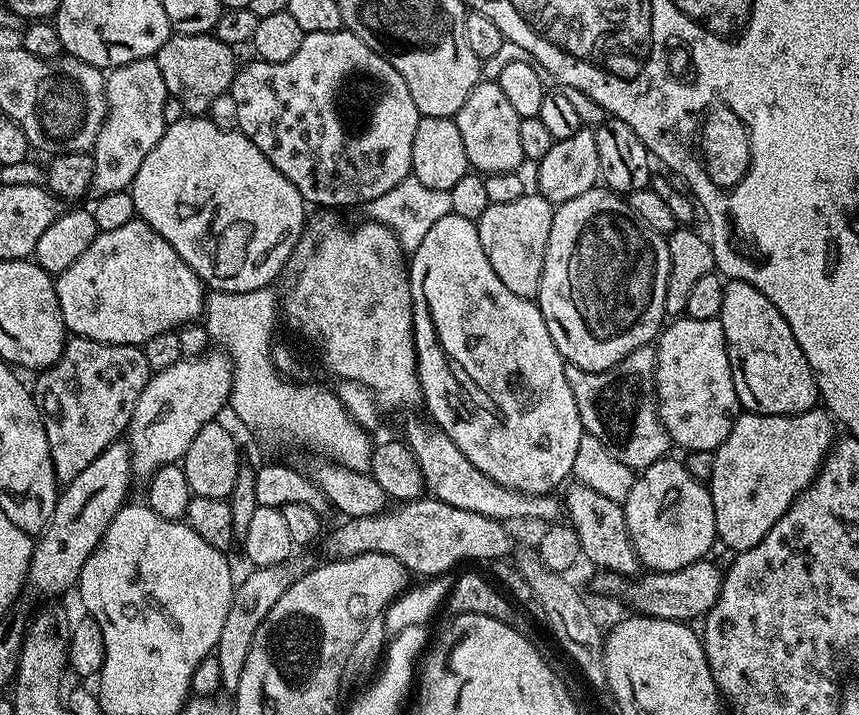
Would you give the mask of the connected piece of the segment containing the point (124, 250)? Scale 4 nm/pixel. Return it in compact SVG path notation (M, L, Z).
M139 218L118 226L118 230L97 231L86 254L54 280L58 306L62 310L65 329L72 336L84 336L103 344L134 344L143 346L154 334L162 334L191 325L203 313L206 288L200 279L182 262L178 250Z

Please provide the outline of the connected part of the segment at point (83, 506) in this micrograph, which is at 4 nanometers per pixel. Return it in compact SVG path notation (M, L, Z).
M117 442L102 450L102 454L98 454L98 458L94 458L94 462L90 462L90 466L86 466L78 478L74 478L74 482L63 485L56 497L54 514L47 528L43 529L39 537L41 540L37 539L32 549L27 583L33 584L44 596L56 596L66 591L71 584L73 587L79 581L86 558L90 558L110 522L125 507L129 499L128 487L132 483L132 452L127 443Z

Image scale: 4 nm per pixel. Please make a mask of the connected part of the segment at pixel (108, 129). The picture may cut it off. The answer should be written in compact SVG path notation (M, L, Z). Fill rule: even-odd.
M155 58L135 60L121 68L111 69L107 73L104 89L108 117L98 134L96 147L90 153L94 162L93 197L131 189L138 174L138 166L142 166L142 162L146 162L146 154L158 146L158 138L162 138L166 127L162 110L169 95L166 82L162 82L162 70L158 70Z

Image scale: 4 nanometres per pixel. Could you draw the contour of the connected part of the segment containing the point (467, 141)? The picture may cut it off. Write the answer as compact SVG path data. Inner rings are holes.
M481 79L474 90L470 90L470 98L462 102L454 119L458 134L462 134L462 142L466 145L466 158L477 173L515 172L521 167L519 164L525 163L518 139L518 126L522 118L514 106L510 106L506 94L502 94L502 86L495 79Z

